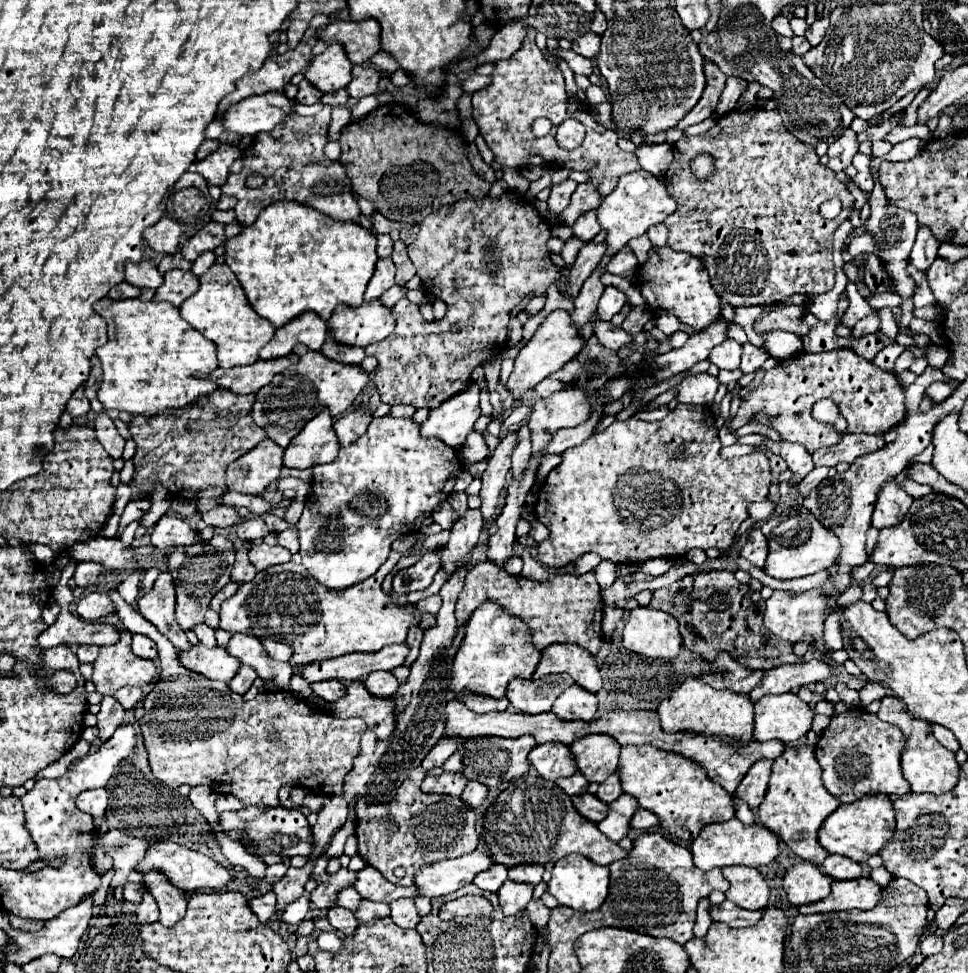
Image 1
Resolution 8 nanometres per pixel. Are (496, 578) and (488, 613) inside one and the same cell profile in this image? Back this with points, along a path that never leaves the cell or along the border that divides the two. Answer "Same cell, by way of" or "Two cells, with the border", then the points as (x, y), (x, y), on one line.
Two cells, with the border (468, 622), (482, 604), (494, 601), (510, 616), (515, 616), (526, 624), (531, 632), (531, 643), (534, 645), (534, 648), (541, 651)

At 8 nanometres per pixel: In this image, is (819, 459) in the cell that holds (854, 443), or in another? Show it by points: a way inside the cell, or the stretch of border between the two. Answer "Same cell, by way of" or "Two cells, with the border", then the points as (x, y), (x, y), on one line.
Same cell, by way of (854, 446)

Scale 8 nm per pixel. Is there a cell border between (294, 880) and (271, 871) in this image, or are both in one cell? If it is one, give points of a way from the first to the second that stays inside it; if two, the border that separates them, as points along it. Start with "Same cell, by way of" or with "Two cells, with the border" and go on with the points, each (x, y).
Two cells, with the border (271, 887), (279, 879), (282, 879), (286, 875), (286, 872), (289, 868)

